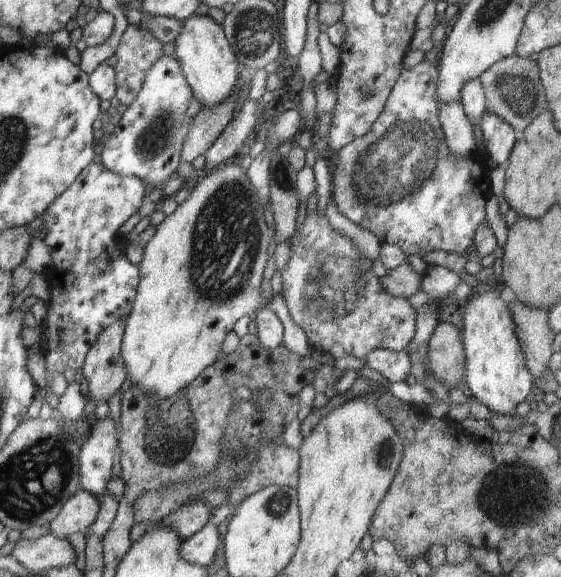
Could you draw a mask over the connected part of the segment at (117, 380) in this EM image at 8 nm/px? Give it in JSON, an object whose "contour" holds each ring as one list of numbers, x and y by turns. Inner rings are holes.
{"contour":[[125,320,108,325,94,341,83,363,83,379,94,401,107,401,128,377,122,361]]}

